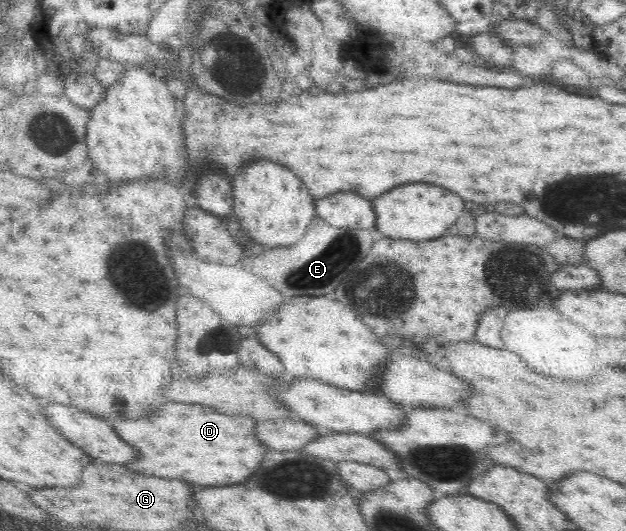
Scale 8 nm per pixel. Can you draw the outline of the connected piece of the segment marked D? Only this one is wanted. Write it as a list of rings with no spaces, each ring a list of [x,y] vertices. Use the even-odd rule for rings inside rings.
[[[164,402],[163,407],[141,419],[107,420],[107,423],[139,451],[139,457],[127,463],[129,471],[177,471],[177,473],[135,473],[171,477],[205,487],[223,487],[243,483],[269,450],[255,436],[257,420],[241,415],[223,415],[220,411],[199,404]]]

